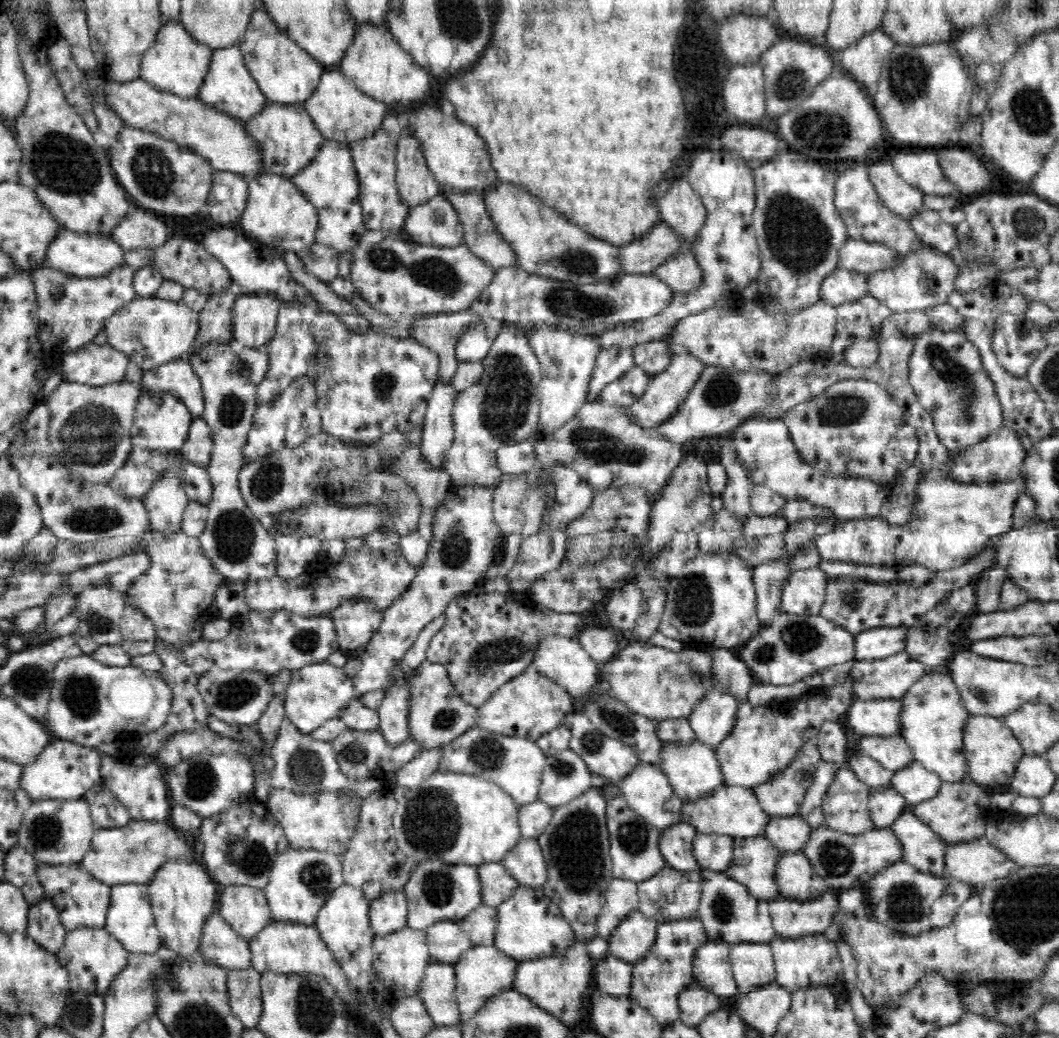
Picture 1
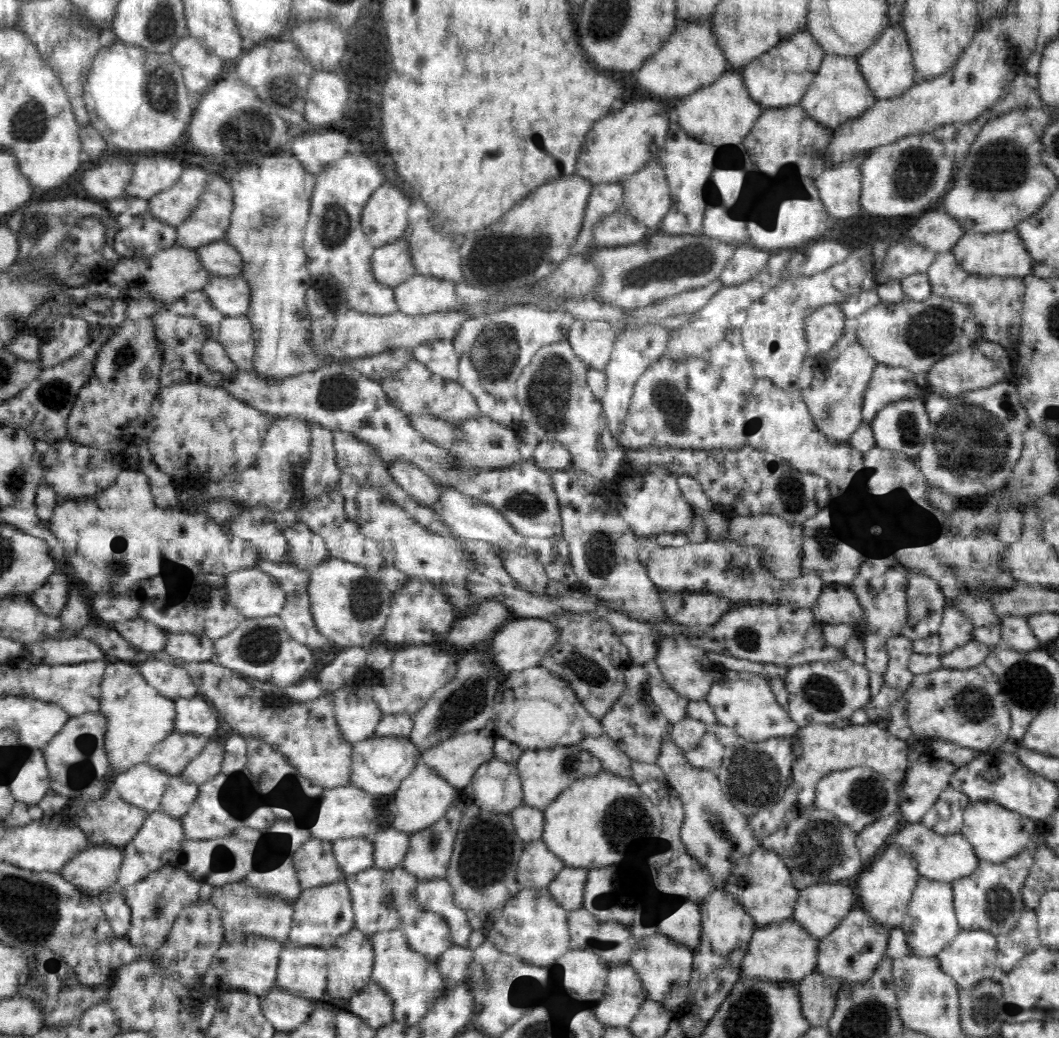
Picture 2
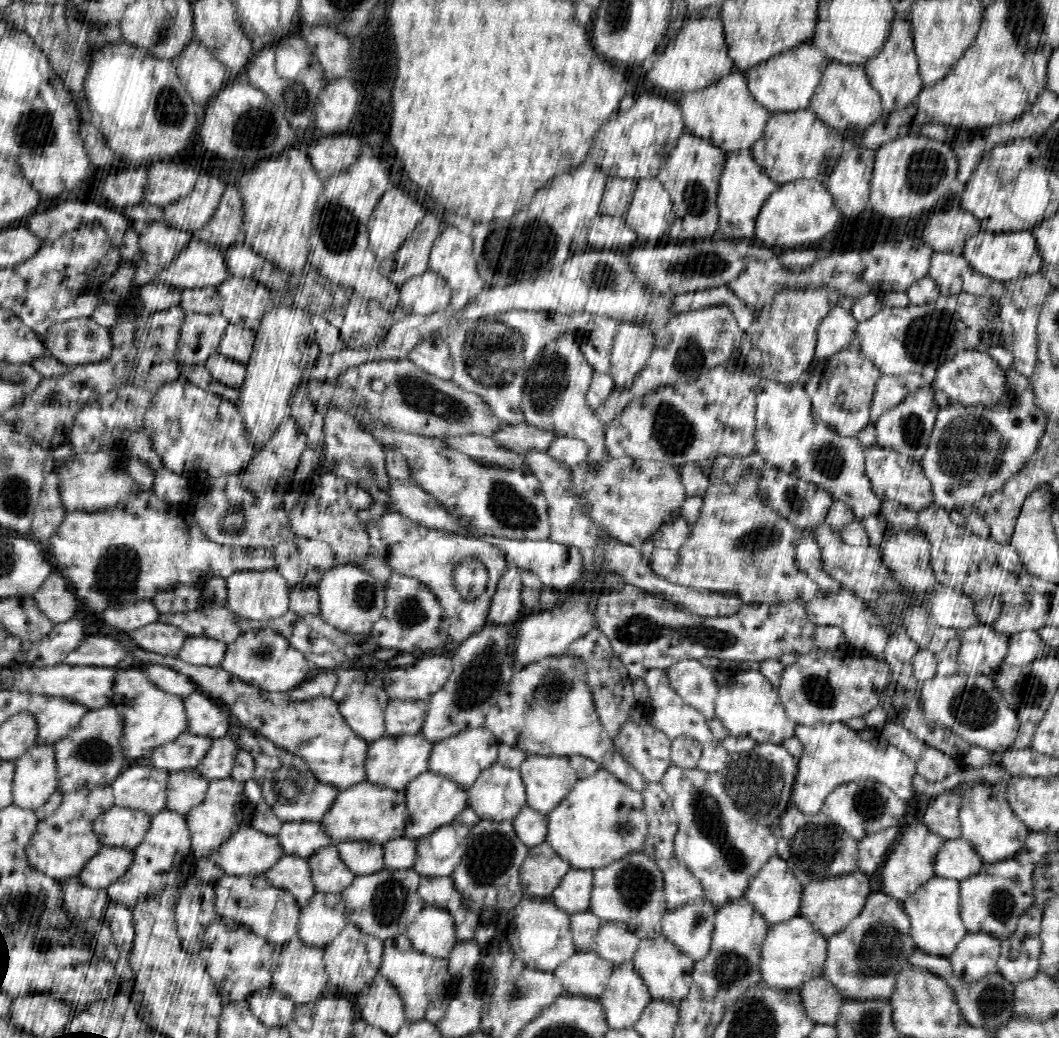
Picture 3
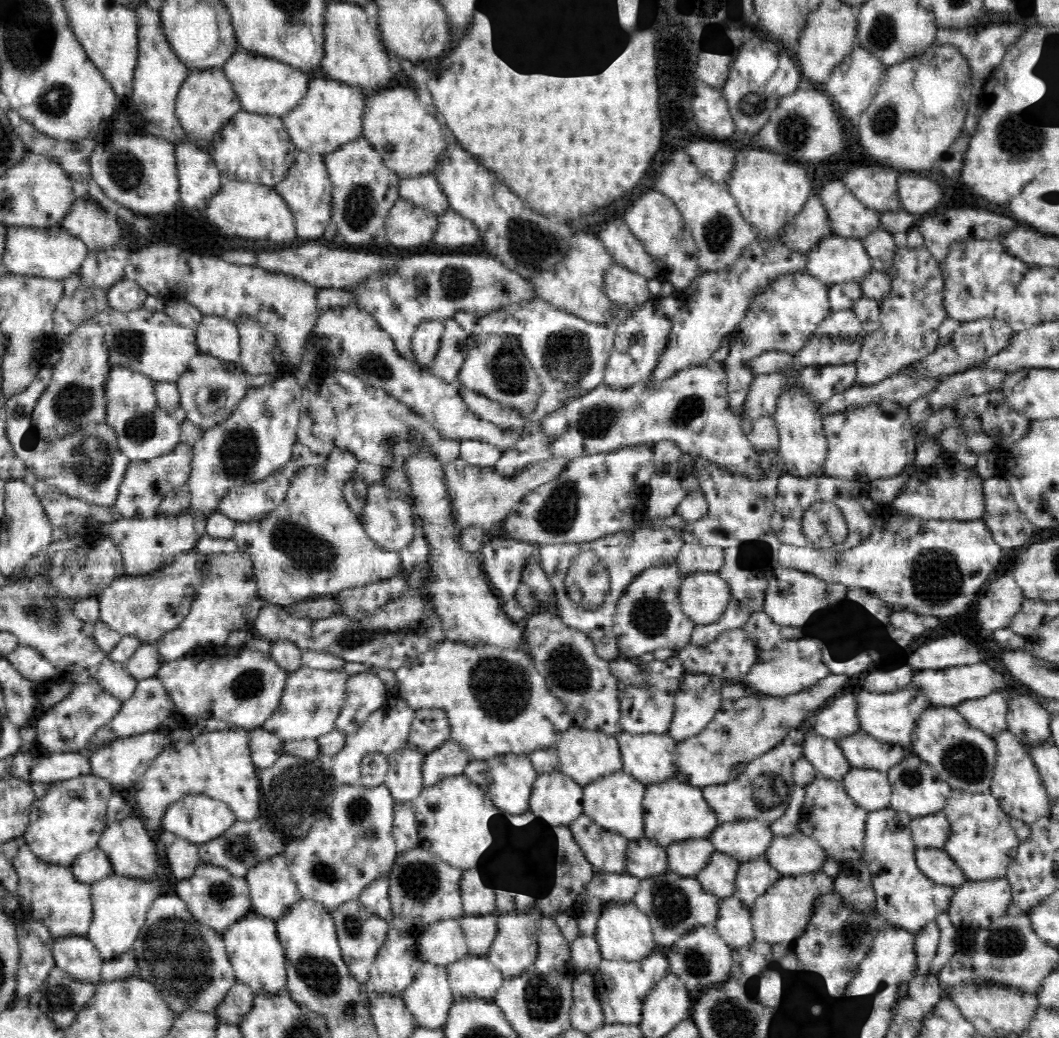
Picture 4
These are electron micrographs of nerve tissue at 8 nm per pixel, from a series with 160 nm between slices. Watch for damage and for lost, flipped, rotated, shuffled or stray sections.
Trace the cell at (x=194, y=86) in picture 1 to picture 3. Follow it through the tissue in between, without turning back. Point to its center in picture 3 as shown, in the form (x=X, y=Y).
(x=893, y=73)

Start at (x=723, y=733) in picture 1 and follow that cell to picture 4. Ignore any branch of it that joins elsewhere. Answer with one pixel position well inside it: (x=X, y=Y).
(x=699, y=698)

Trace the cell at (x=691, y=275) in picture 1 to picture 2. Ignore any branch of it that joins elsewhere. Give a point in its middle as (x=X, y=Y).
(x=390, y=264)

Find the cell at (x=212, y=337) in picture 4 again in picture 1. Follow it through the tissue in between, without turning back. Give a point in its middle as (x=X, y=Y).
(x=255, y=322)

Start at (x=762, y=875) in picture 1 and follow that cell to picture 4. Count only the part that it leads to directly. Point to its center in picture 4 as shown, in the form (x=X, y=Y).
(x=719, y=877)

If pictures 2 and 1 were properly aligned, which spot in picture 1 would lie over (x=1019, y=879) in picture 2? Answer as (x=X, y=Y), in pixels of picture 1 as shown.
(x=39, y=879)

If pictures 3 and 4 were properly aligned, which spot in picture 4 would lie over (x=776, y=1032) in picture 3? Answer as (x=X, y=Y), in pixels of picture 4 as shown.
(x=282, y=1032)

